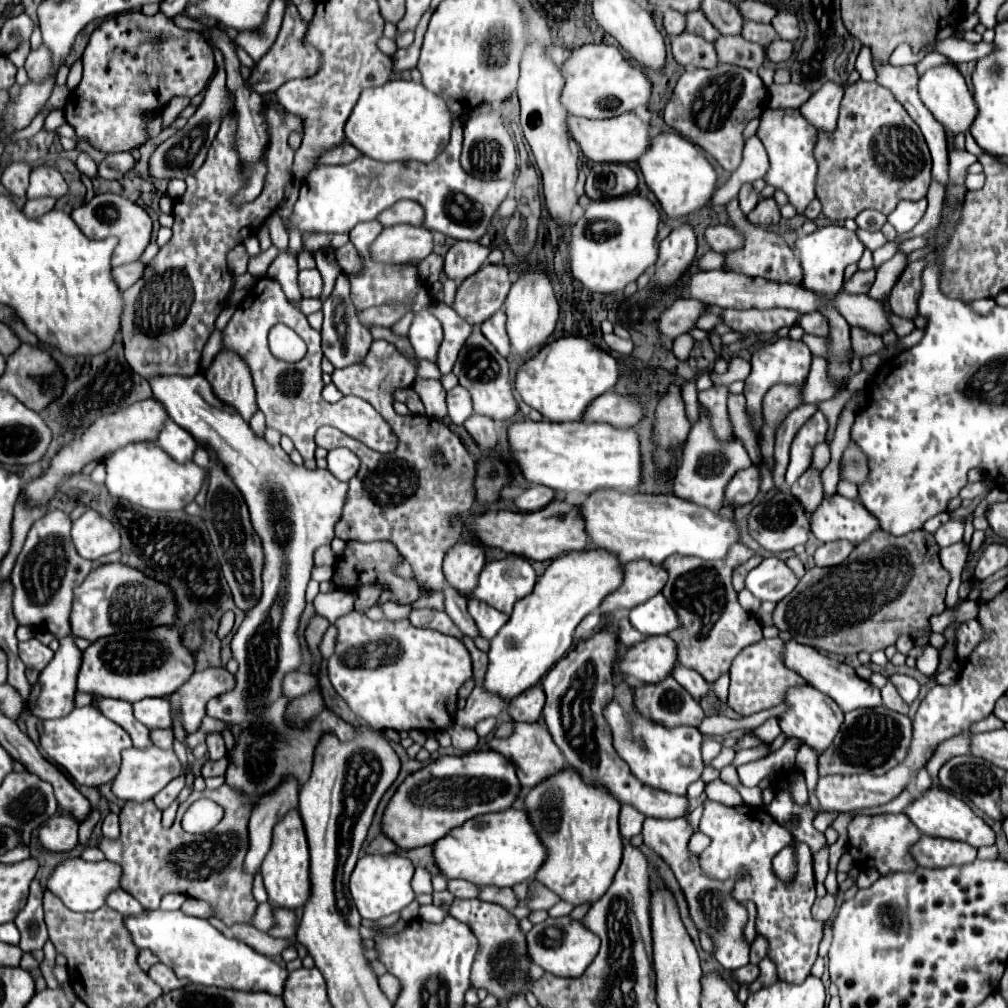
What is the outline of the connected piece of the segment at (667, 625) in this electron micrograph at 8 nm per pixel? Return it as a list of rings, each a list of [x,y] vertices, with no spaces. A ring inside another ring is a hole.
[[[656,594],[644,604],[634,606],[630,610],[630,622],[644,636],[668,634],[670,630],[678,628],[678,618],[662,594]]]

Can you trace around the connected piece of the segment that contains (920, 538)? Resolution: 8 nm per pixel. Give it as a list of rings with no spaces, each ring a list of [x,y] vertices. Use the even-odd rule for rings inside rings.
[[[918,530],[918,532],[910,532],[906,536],[890,536],[888,532],[874,532],[874,536],[870,540],[866,540],[866,544],[860,544],[858,548],[852,550],[852,554],[838,566],[834,568],[810,568],[806,570],[804,578],[798,582],[798,586],[794,588],[794,592],[790,592],[790,596],[786,596],[786,600],[780,600],[776,604],[776,610],[774,610],[774,626],[780,630],[780,632],[788,632],[796,642],[800,644],[806,644],[806,646],[812,646],[812,648],[818,648],[818,650],[824,650],[828,654],[842,654],[842,656],[852,656],[852,654],[858,654],[858,652],[876,652],[876,650],[886,650],[888,646],[892,646],[896,642],[896,638],[900,634],[912,634],[914,630],[918,628],[928,628],[928,618],[932,614],[940,614],[946,604],[944,604],[944,596],[946,596],[946,588],[948,588],[948,582],[950,582],[950,574],[942,568],[940,564],[940,558],[938,558],[938,544],[934,544],[934,536],[924,532],[924,530]]]

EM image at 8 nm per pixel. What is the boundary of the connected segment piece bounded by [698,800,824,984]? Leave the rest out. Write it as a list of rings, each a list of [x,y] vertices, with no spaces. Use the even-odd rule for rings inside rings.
[[[708,800],[704,806],[704,816],[700,820],[700,832],[710,838],[708,848],[700,854],[700,870],[712,880],[728,880],[740,868],[748,870],[748,878],[736,882],[732,898],[740,904],[752,900],[756,904],[756,932],[768,940],[768,958],[776,964],[778,980],[790,984],[802,984],[810,976],[810,968],[818,958],[818,944],[824,934],[824,922],[814,920],[810,906],[814,904],[814,872],[812,872],[812,852],[804,842],[796,844],[798,850],[798,876],[794,884],[784,884],[772,874],[772,858],[792,836],[786,828],[774,822],[772,816],[746,816],[748,808],[726,808],[724,804]]]

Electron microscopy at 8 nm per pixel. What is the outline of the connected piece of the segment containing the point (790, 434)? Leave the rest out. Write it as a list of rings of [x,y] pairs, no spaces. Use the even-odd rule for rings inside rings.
[[[802,404],[790,416],[782,422],[782,426],[776,432],[776,448],[774,448],[774,468],[772,468],[772,478],[774,486],[778,488],[784,482],[784,472],[788,466],[788,456],[790,456],[790,444],[798,430],[804,426],[804,422],[816,412],[818,408],[814,404]]]

